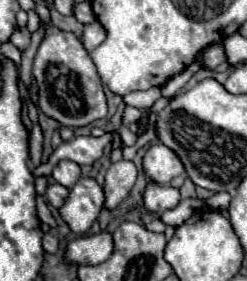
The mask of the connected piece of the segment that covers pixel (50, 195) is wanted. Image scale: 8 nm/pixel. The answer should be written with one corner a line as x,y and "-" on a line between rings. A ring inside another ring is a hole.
52,183
52,185
46,189
46,199
48,199
54,207
60,207
60,205
64,203
66,195
68,195
68,189
66,189
64,185
60,185
60,183

